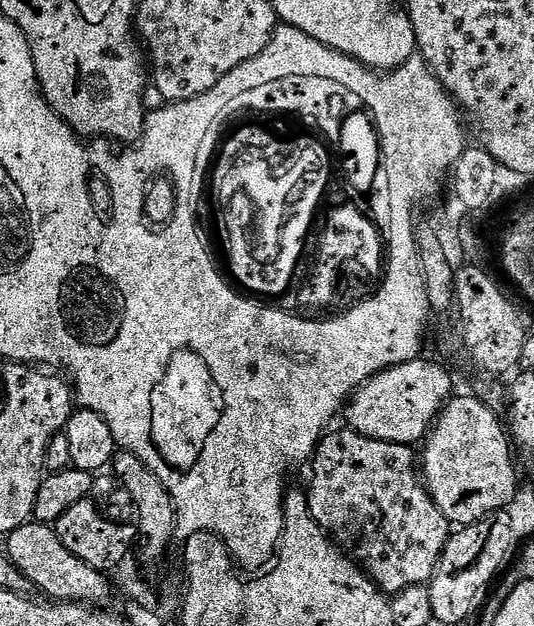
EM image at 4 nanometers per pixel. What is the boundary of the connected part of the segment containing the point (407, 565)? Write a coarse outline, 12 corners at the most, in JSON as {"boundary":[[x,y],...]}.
{"boundary":[[320,439],[314,520],[384,591],[431,583],[450,523],[412,446]]}

